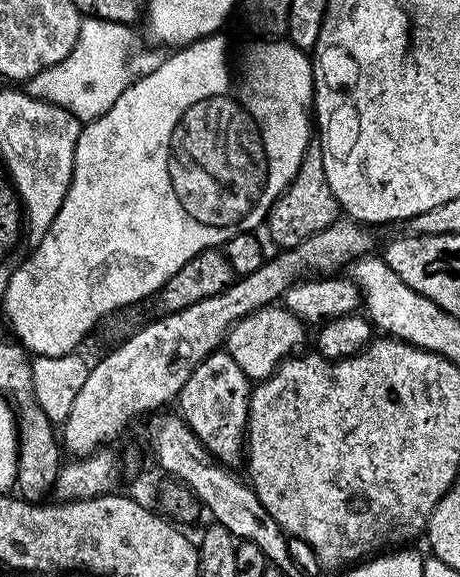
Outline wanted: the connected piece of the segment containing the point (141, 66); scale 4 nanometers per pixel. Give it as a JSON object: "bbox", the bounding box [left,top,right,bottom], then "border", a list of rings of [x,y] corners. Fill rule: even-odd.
{"bbox":[28,17,165,124],"border":[[[85,17],[80,23],[80,35],[70,56],[40,70],[36,78],[28,79],[28,94],[70,112],[81,124],[101,118],[114,108],[114,100],[118,100],[132,82],[154,72],[165,60],[165,55],[159,54],[155,45],[149,44],[143,37],[136,38],[132,30],[135,29],[131,25],[122,22]]]}

